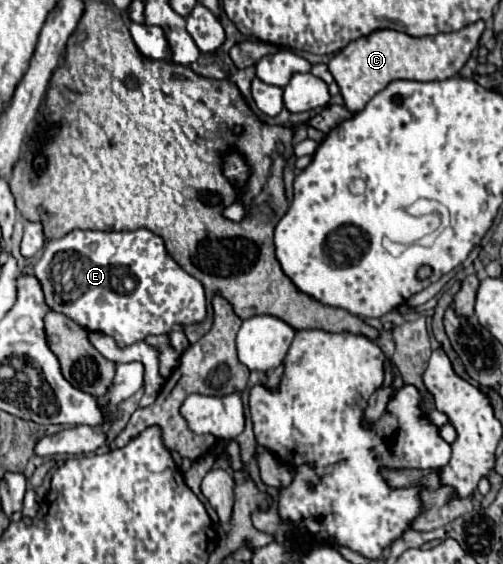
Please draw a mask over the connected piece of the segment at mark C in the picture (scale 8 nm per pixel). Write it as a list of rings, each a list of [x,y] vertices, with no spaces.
[[[476,21],[454,33],[438,33],[426,37],[410,37],[408,33],[380,29],[370,37],[360,37],[352,41],[346,49],[338,51],[328,69],[334,75],[334,81],[340,87],[344,103],[348,111],[358,113],[366,107],[366,103],[382,91],[390,81],[410,79],[410,81],[440,81],[458,75],[458,71],[468,61],[472,49],[478,45],[478,39],[484,31],[484,21]]]

